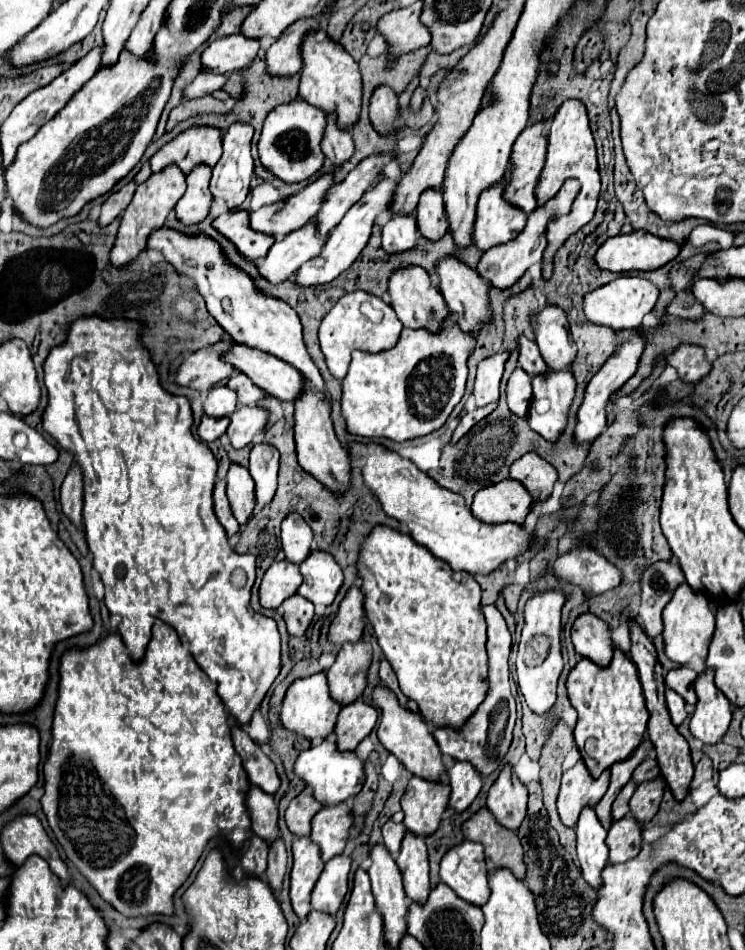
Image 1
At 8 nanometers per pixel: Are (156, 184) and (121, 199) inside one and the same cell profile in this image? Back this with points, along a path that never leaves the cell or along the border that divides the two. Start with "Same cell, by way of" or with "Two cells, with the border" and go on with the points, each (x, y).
Two cells, with the border (121, 217), (124, 210), (130, 205), (136, 190), (153, 173)

